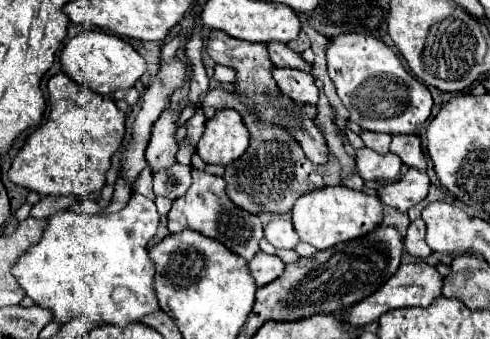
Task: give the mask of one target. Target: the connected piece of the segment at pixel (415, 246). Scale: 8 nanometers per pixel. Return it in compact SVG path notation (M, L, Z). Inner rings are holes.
M417 218L409 224L409 230L407 230L407 236L405 236L403 244L405 244L407 252L415 258L417 256L423 258L423 256L431 254L431 250L427 248L427 242L425 242L425 222L421 218Z

